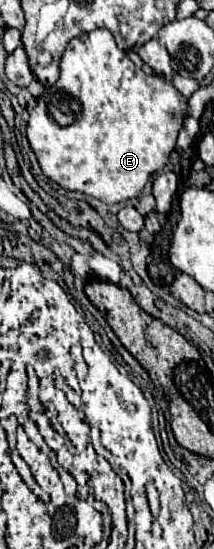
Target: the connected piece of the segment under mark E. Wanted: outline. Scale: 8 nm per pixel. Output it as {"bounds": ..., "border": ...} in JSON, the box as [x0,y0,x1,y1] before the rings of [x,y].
{"bounds":[26,28,186,204],"border":[[[104,28],[100,30],[94,30],[94,32],[88,32],[88,34],[82,34],[78,38],[74,38],[64,56],[62,56],[62,62],[60,62],[60,78],[56,80],[54,86],[46,88],[46,92],[38,98],[38,104],[34,106],[34,110],[30,112],[30,120],[28,120],[28,128],[26,128],[26,134],[28,134],[28,142],[40,162],[40,168],[42,172],[52,180],[56,182],[58,186],[62,186],[64,190],[78,190],[78,192],[84,192],[88,196],[94,196],[106,204],[116,204],[116,202],[124,202],[124,200],[130,200],[130,198],[136,198],[144,184],[148,182],[148,178],[162,170],[166,164],[170,163],[170,152],[174,150],[176,146],[176,136],[178,136],[178,130],[182,126],[186,118],[186,98],[172,86],[172,84],[166,84],[164,80],[156,78],[156,76],[148,76],[142,68],[134,66],[134,62],[130,62],[130,58],[126,56],[124,50],[120,50],[112,38],[112,34]]]}

